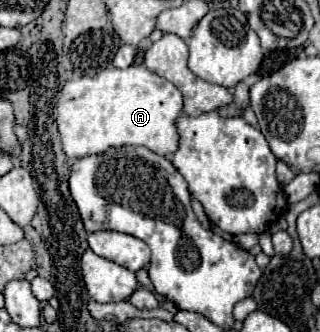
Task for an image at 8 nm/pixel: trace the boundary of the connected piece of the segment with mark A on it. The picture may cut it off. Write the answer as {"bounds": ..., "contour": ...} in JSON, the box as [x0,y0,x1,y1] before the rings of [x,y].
{"bounds":[57,65,183,159],"contour":[[[131,65],[127,69],[107,67],[101,73],[78,76],[63,85],[57,101],[57,125],[65,155],[73,159],[103,153],[109,147],[123,147],[123,145],[143,145],[153,153],[173,155],[179,143],[175,121],[181,115],[181,109],[183,109],[183,95],[179,93],[179,89],[165,77],[149,71],[145,65]]]}

